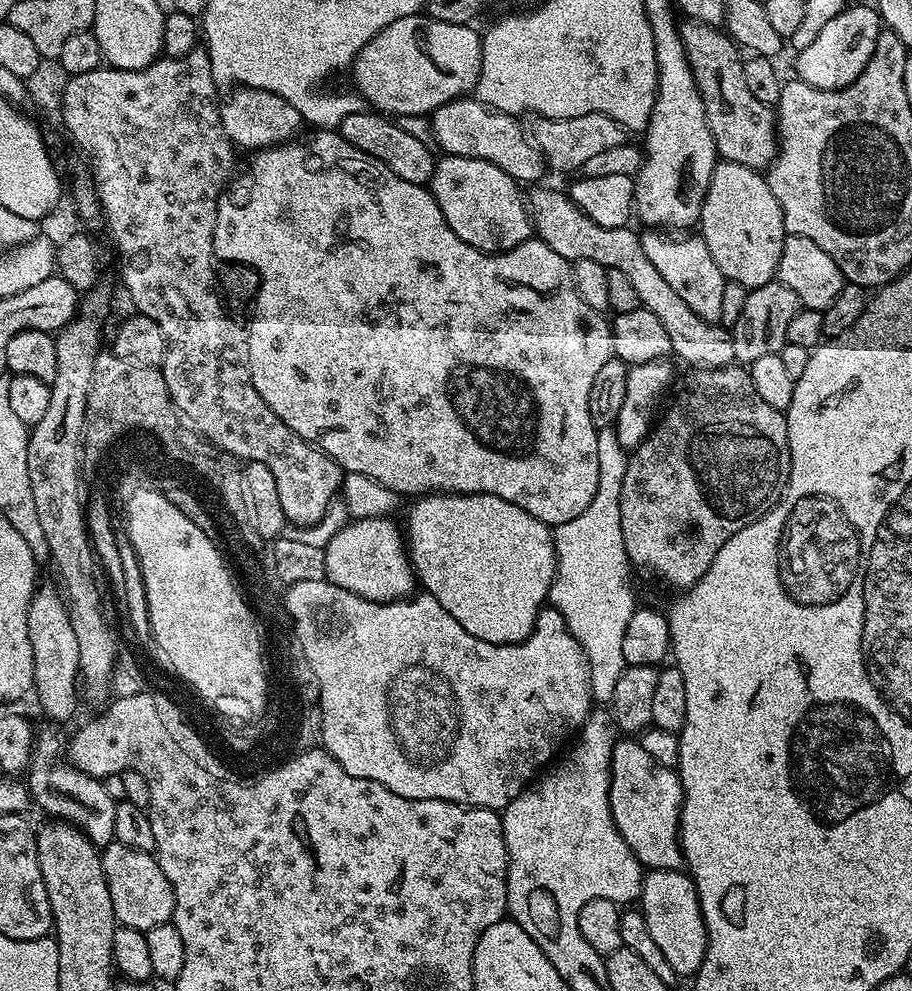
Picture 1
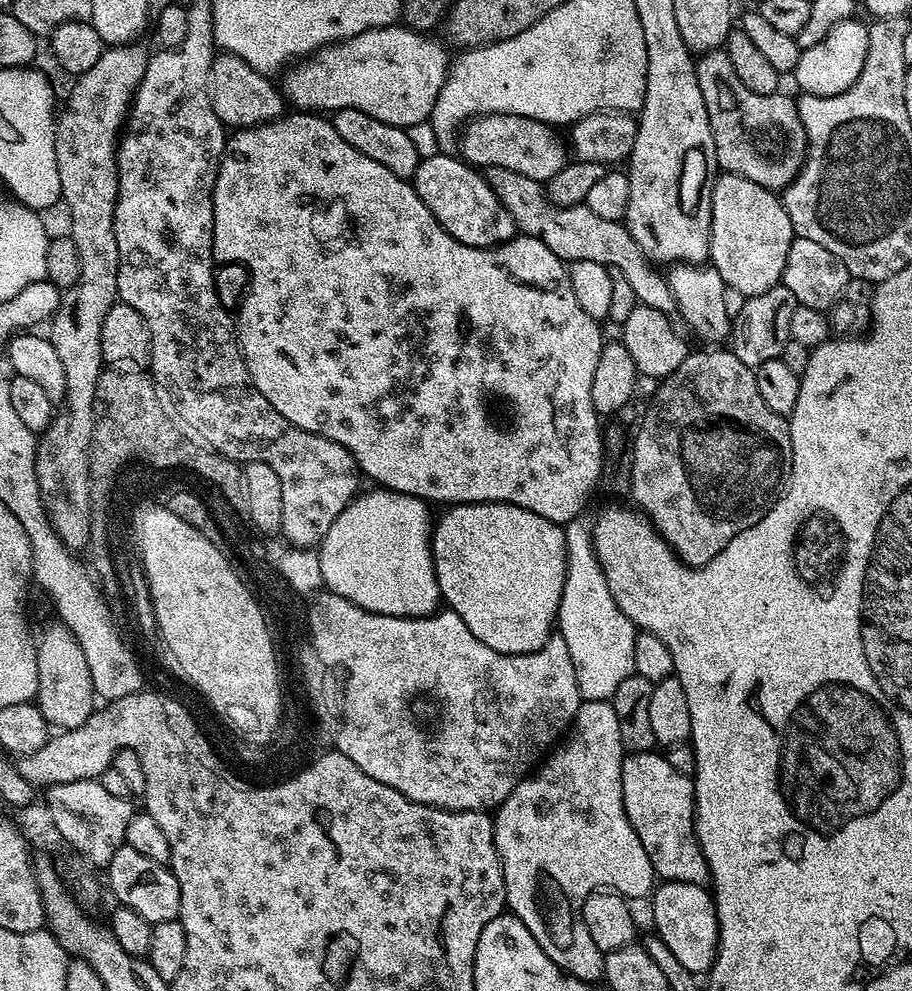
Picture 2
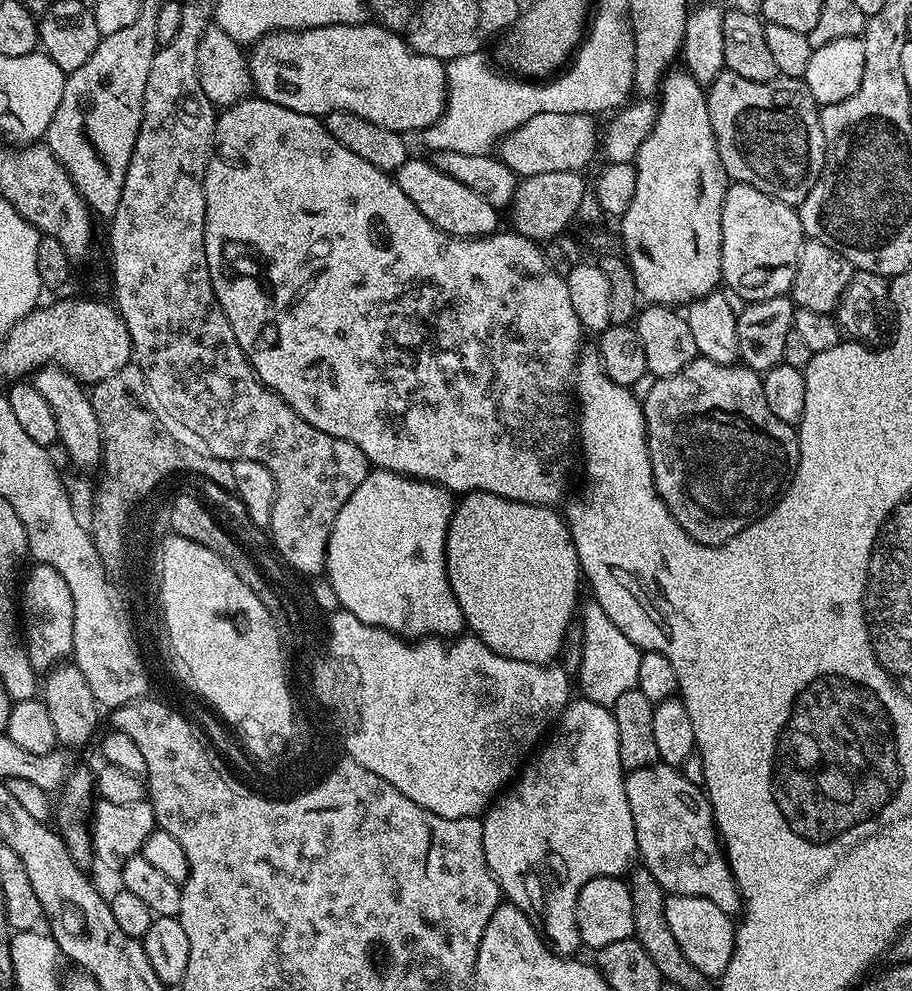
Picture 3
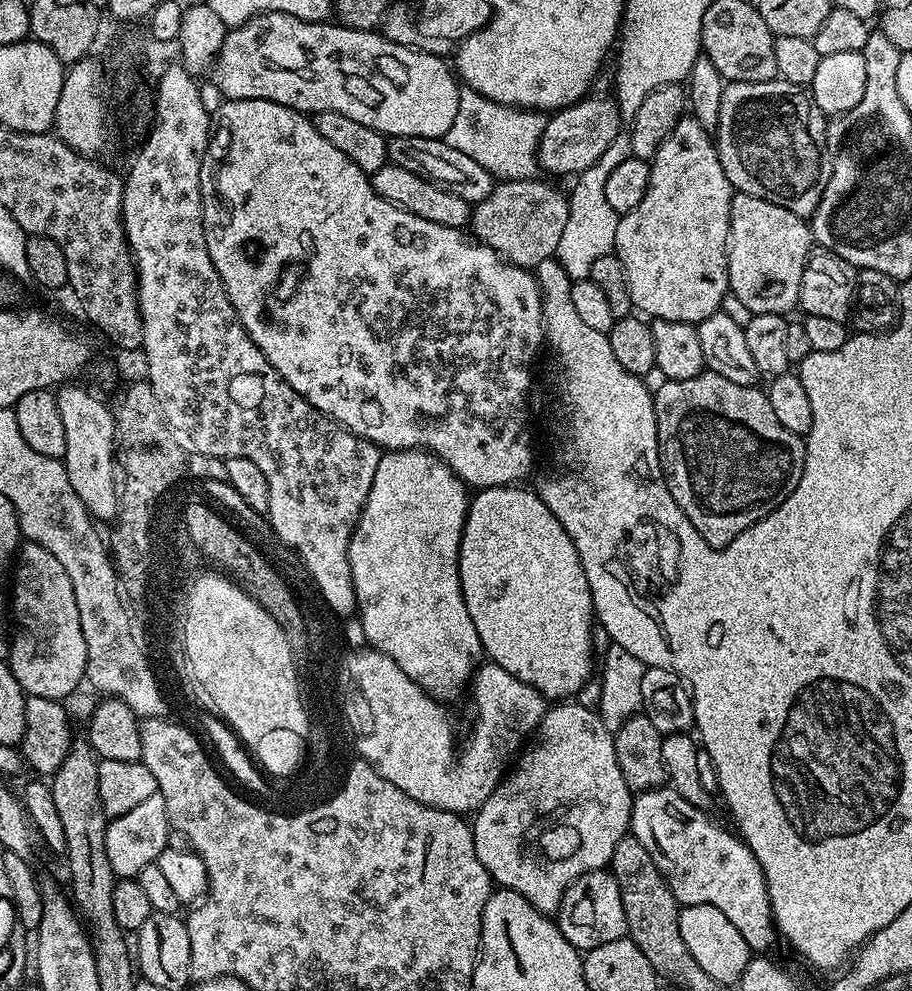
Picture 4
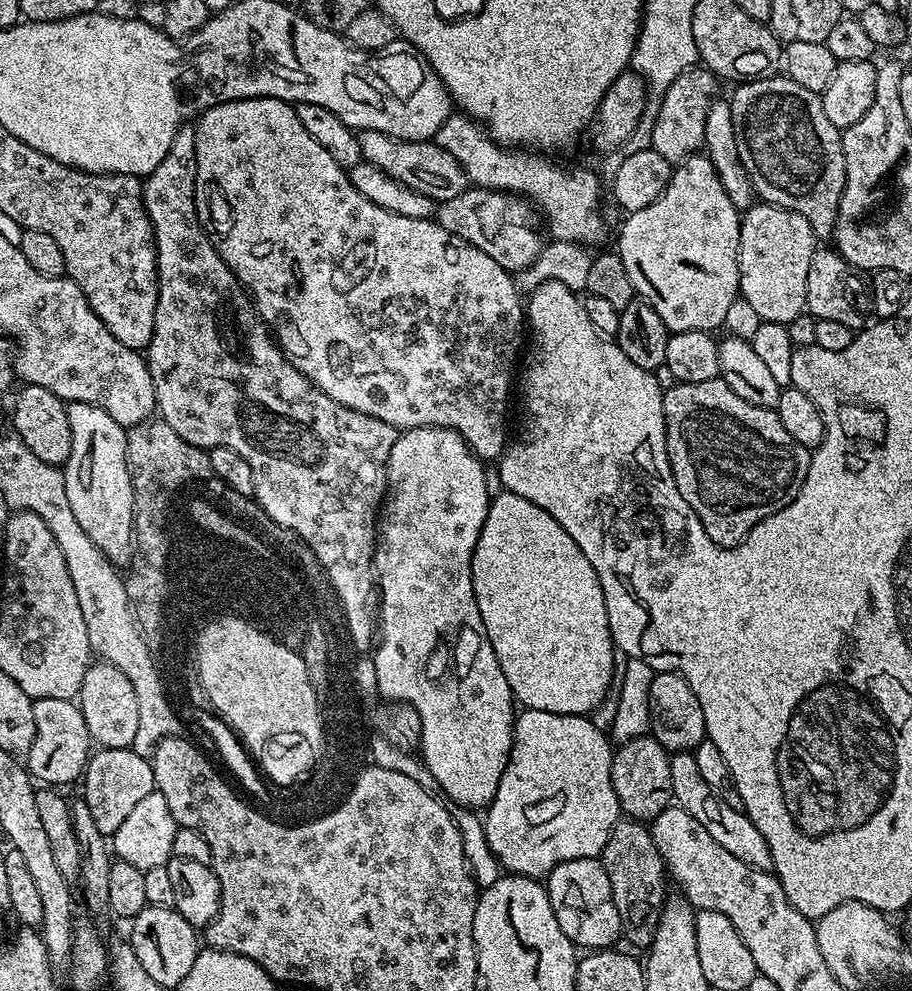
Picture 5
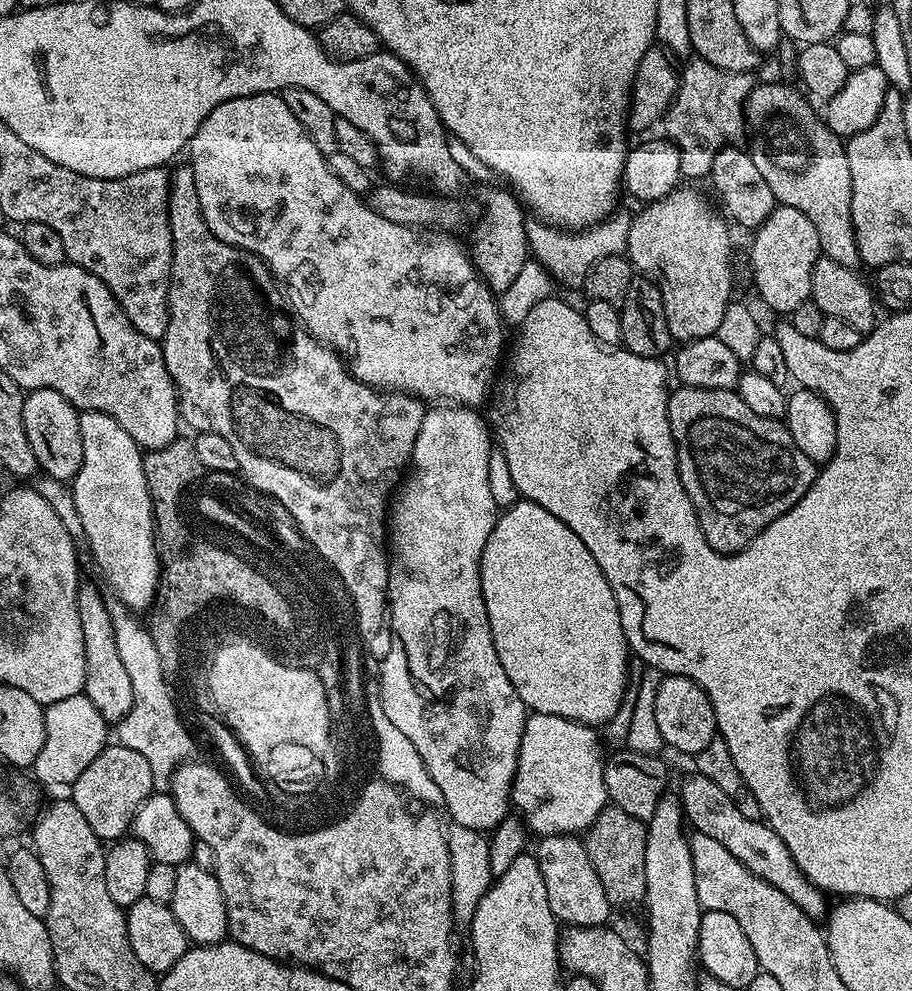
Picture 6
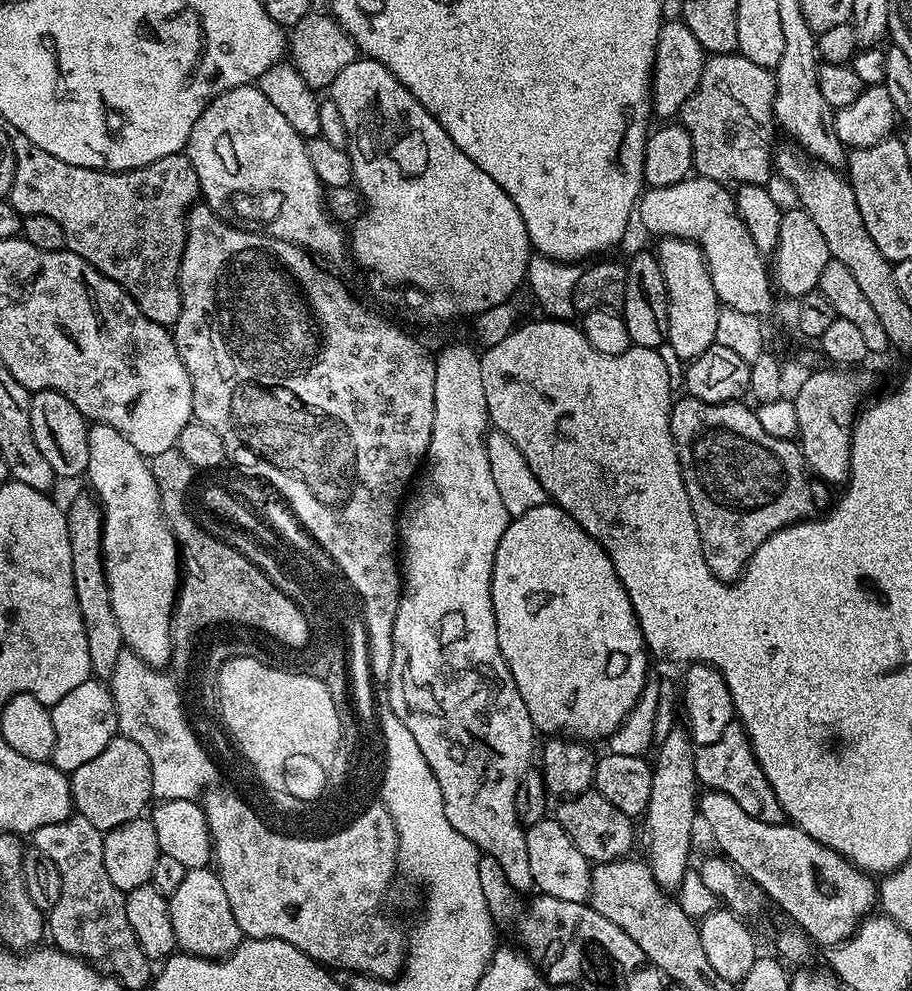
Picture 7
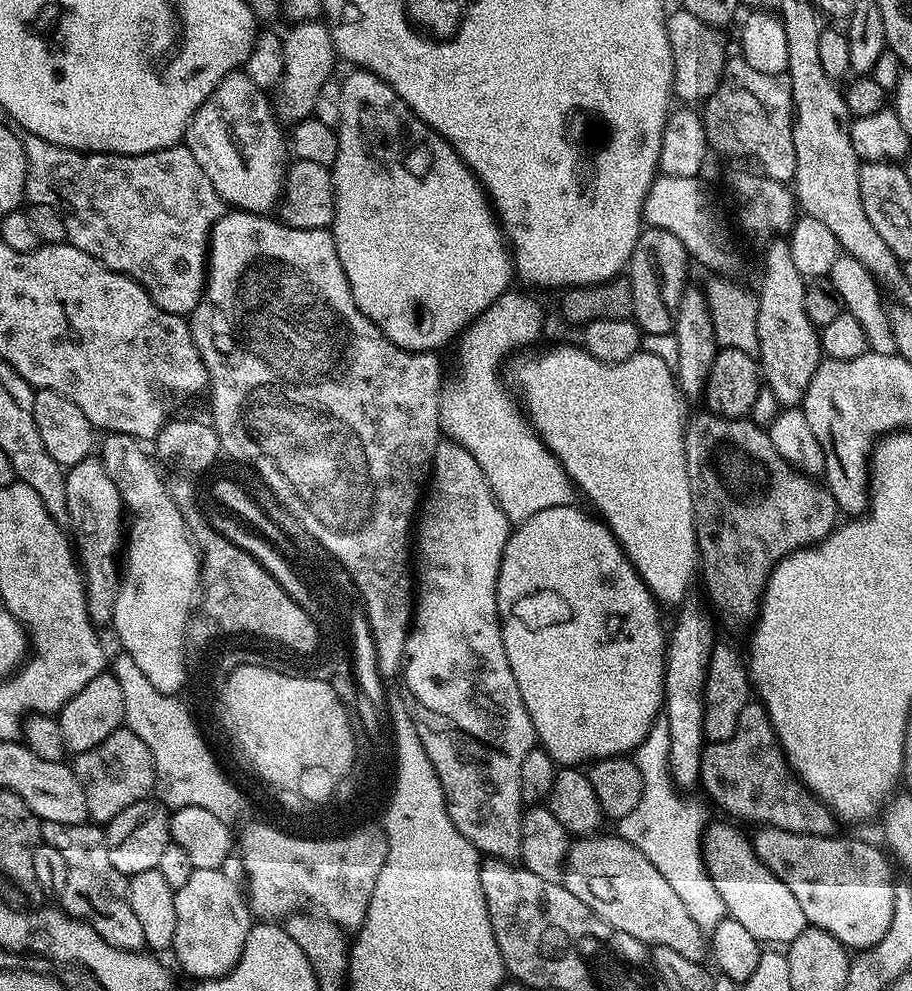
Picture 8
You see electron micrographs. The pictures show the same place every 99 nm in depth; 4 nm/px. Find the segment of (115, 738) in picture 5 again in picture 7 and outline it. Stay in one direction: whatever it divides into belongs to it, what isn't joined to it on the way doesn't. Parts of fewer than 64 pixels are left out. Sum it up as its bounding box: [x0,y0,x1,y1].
[66,494,124,678]

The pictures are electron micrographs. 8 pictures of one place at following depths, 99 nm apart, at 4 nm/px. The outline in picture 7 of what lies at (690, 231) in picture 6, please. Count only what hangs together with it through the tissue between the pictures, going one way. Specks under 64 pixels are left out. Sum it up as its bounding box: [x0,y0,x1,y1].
[654,236,722,362]

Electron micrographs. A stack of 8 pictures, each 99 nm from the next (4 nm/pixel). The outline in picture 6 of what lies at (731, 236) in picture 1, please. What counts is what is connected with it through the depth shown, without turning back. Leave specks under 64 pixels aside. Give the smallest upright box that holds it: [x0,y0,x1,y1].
[748,206,822,314]

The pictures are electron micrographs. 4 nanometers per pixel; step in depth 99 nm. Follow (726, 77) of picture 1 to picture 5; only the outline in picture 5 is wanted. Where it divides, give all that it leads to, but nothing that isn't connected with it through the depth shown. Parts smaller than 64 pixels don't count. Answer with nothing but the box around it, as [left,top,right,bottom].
[730,74,846,238]

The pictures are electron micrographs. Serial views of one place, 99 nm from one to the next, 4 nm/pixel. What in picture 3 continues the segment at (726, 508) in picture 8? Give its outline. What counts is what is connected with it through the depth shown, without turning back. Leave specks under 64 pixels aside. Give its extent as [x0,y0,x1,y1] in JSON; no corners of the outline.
[642,358,800,548]

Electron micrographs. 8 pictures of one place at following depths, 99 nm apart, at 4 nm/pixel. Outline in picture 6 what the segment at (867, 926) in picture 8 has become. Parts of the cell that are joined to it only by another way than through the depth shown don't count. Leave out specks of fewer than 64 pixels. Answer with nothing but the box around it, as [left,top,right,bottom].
[678,774,830,917]

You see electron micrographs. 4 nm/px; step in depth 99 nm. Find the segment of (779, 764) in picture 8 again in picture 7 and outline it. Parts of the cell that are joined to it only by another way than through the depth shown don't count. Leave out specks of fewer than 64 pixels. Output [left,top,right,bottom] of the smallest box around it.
[696,722,785,824]

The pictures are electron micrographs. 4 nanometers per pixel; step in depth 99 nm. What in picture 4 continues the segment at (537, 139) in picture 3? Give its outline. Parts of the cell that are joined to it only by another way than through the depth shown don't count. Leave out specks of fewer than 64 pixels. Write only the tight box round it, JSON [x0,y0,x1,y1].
[538,94,622,176]

